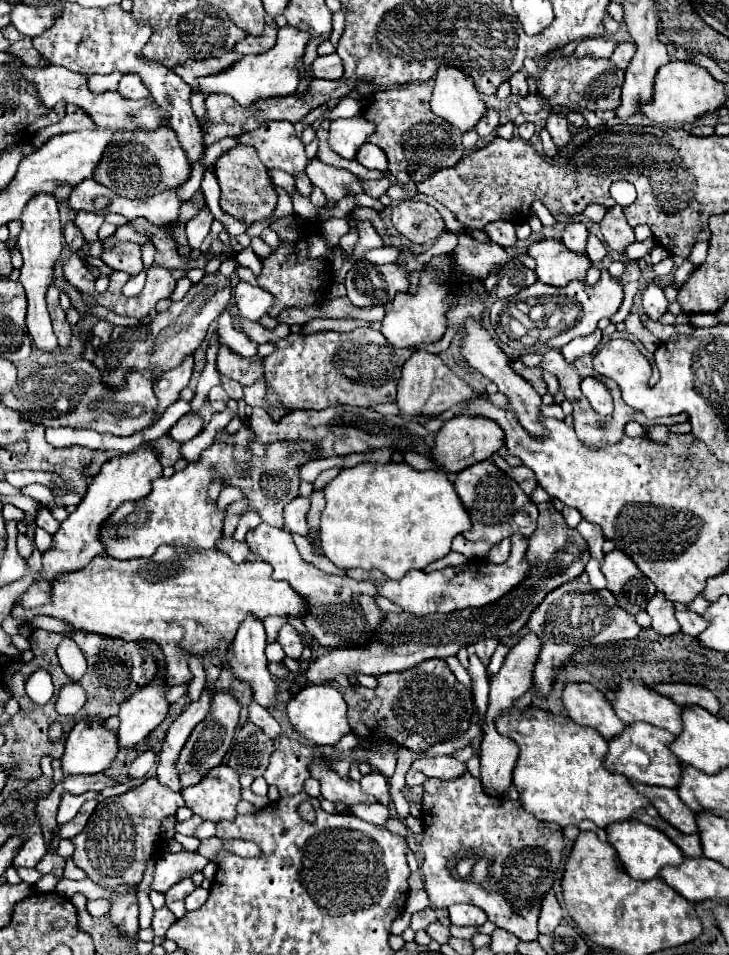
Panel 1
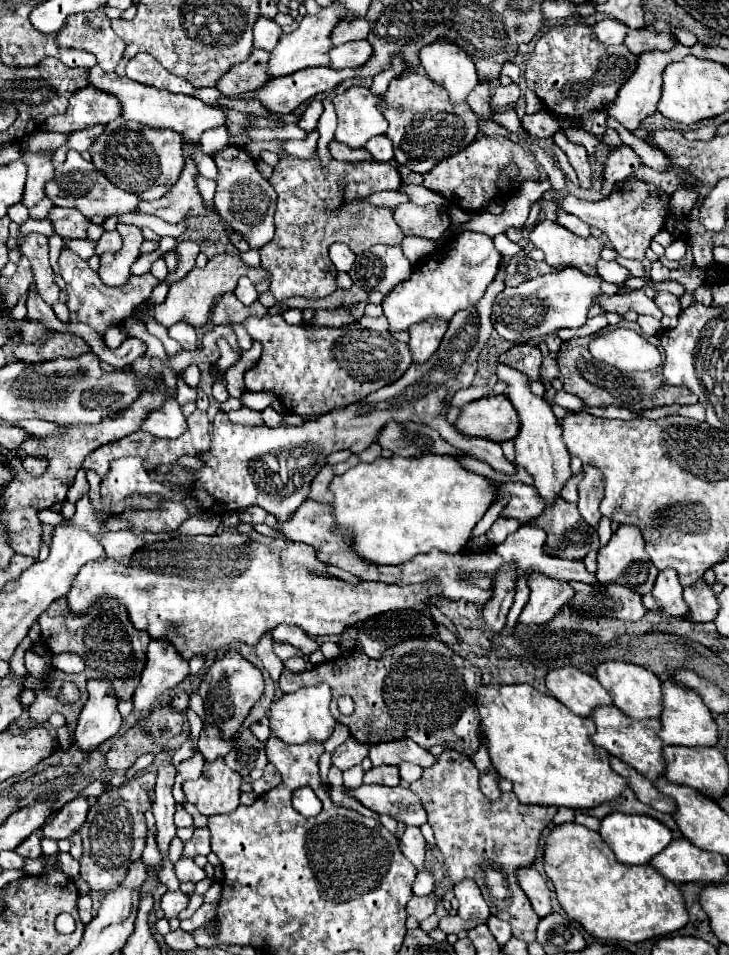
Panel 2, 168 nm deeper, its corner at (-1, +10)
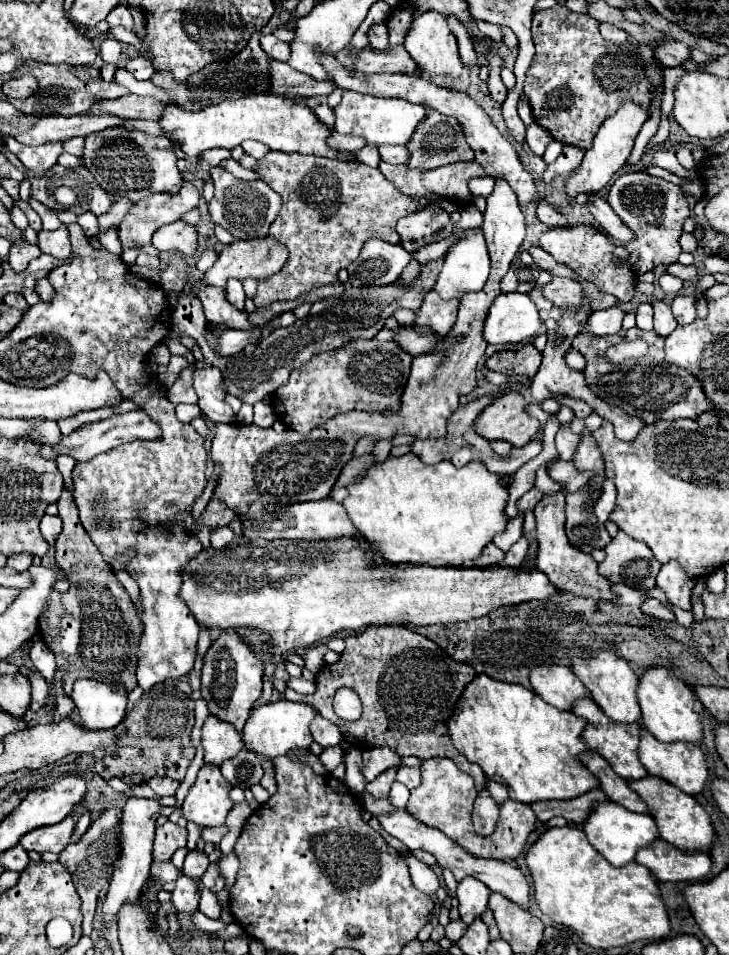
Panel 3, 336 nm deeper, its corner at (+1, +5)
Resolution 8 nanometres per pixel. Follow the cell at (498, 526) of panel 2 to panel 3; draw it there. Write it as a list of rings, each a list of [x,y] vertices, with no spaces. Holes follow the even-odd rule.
[[[521,517],[511,519],[511,521],[507,523],[505,531],[503,531],[499,537],[495,535],[493,543],[495,543],[501,551],[509,551],[509,547],[511,547],[515,541],[521,539],[521,527],[523,527],[523,519],[521,519]]]

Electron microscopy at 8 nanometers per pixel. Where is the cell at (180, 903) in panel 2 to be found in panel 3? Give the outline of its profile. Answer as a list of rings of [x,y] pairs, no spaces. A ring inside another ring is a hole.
[[[179,875],[175,891],[171,893],[171,903],[177,911],[195,911],[199,907],[199,895],[197,895],[199,881],[185,879],[185,875]]]

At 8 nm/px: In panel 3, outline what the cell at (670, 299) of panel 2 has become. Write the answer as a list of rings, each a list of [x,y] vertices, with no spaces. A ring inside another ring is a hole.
[[[677,295],[677,297],[671,301],[671,311],[673,311],[675,321],[677,321],[679,325],[687,325],[687,323],[691,323],[693,319],[697,319],[695,301],[697,301],[697,295]]]

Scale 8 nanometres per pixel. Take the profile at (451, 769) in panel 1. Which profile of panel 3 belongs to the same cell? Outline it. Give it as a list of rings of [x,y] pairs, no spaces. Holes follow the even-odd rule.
[[[373,747],[363,753],[363,775],[367,777],[367,781],[373,781],[385,769],[399,765],[401,765],[401,757],[389,747]]]

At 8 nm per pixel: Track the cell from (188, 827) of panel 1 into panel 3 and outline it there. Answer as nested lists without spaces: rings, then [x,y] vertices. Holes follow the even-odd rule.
[[[167,821],[165,825],[157,827],[155,847],[153,847],[153,859],[155,861],[171,859],[175,849],[177,847],[185,847],[185,843],[187,843],[187,829],[179,827],[177,823]]]

